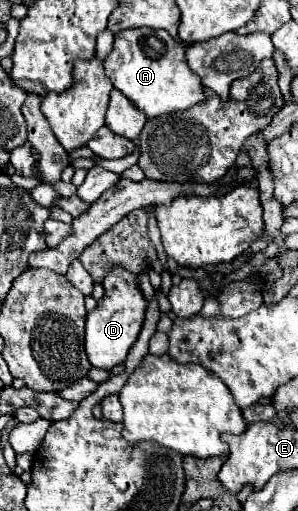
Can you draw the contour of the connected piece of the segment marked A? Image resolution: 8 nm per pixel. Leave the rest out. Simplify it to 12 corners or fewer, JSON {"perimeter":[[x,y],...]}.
{"perimeter":[[120,31],[104,67],[148,119],[204,101],[184,45]]}

